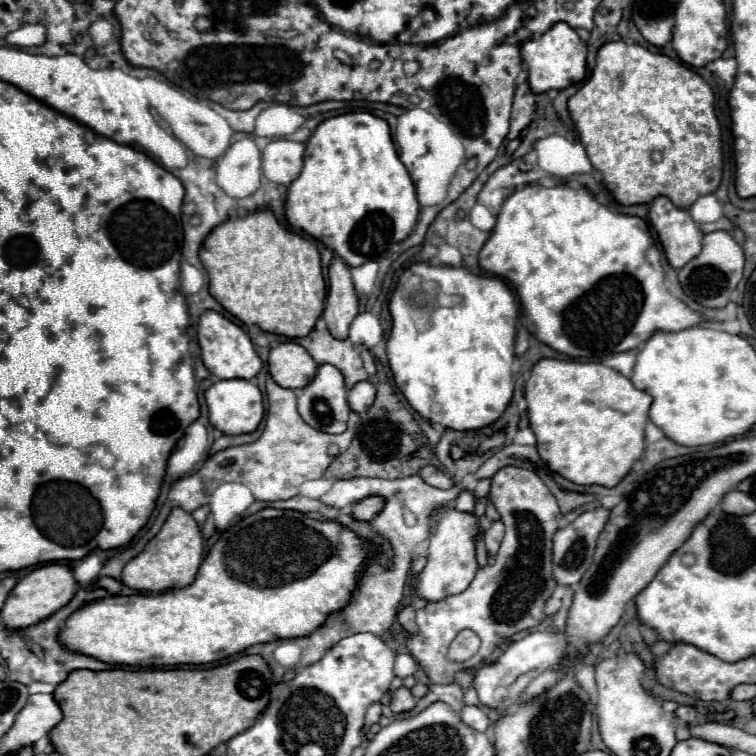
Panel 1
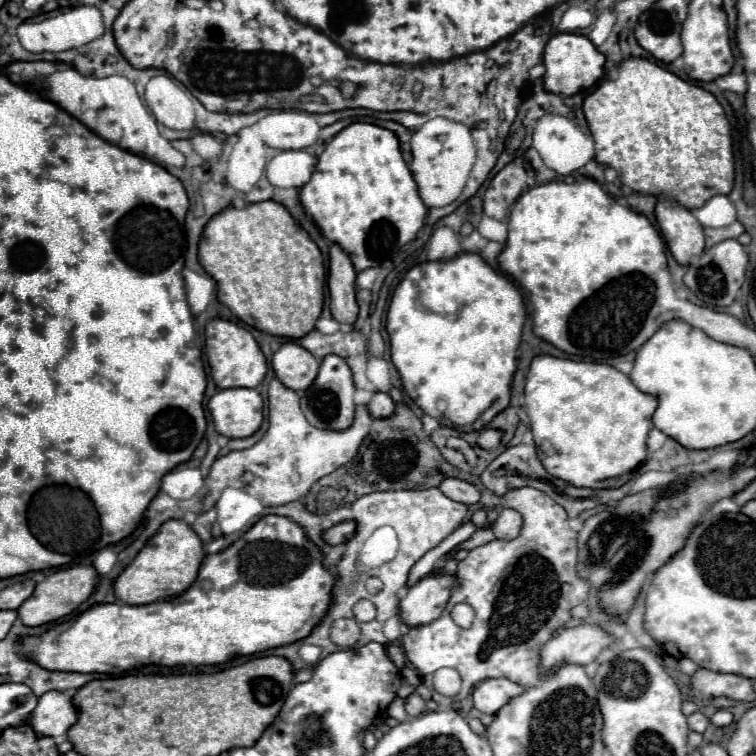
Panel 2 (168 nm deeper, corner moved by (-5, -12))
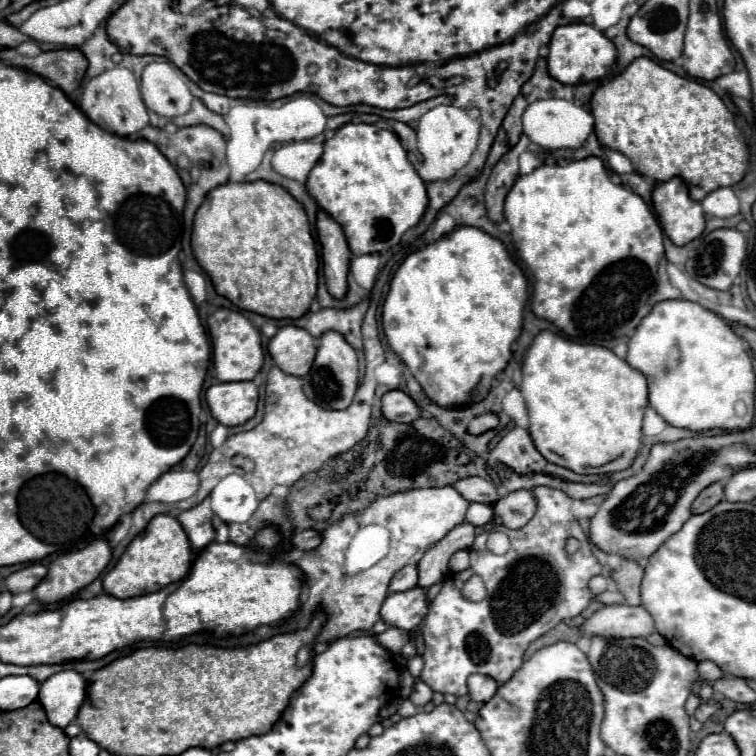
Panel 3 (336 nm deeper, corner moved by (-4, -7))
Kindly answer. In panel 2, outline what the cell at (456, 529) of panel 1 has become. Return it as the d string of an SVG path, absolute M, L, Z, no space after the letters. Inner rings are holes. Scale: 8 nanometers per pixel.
M428 574L418 584L406 590L406 594L398 602L398 616L410 628L430 624L440 616L444 604L448 602L452 584L456 584L454 576Z

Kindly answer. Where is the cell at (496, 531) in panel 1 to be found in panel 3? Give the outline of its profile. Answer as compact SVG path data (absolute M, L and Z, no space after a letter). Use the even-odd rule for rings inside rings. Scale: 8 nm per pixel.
M513 491L493 505L495 515L509 529L523 527L535 515L535 499L531 491Z

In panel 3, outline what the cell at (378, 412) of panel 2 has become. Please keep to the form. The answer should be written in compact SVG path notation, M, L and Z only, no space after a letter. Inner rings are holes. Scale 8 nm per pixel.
M395 389L395 391L387 391L381 397L381 413L389 421L411 423L419 417L419 407L407 393Z

